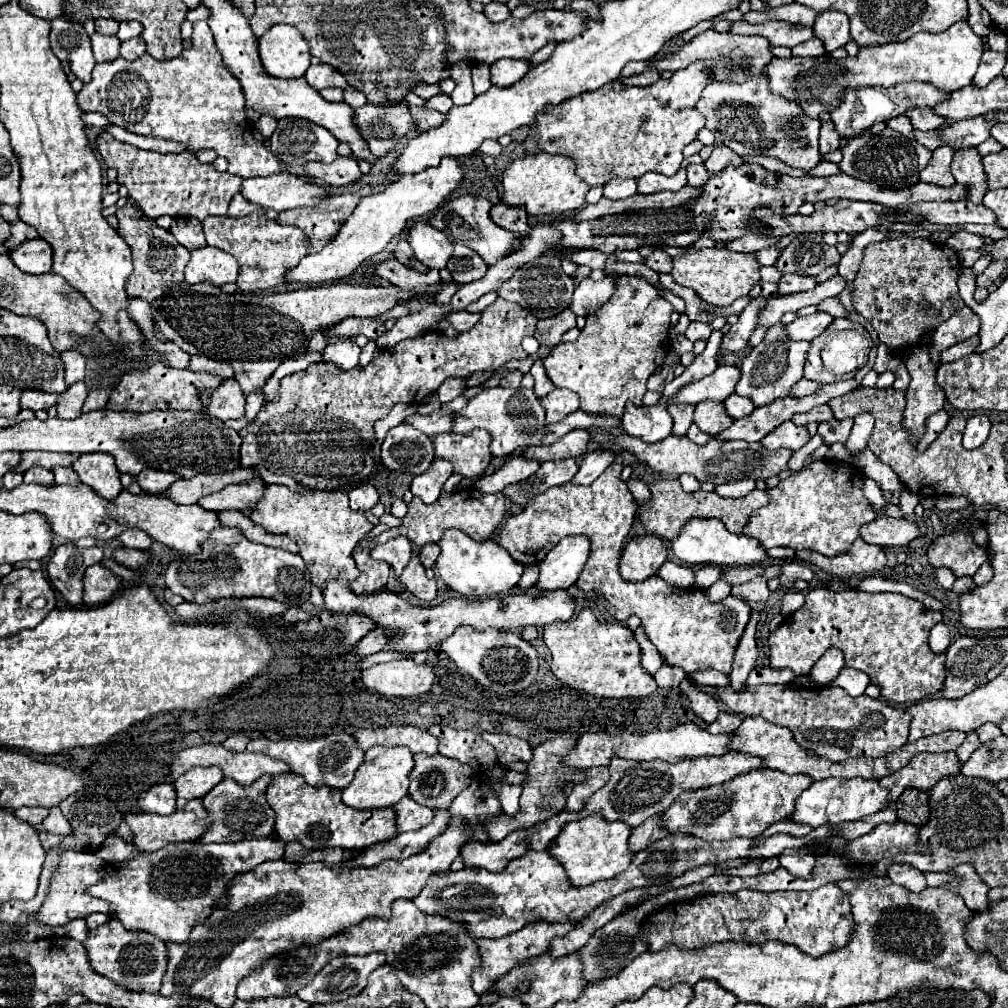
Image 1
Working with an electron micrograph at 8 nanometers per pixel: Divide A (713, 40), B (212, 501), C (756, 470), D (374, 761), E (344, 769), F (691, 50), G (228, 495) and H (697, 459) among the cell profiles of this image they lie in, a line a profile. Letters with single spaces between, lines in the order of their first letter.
A F
B G
C H
D
E

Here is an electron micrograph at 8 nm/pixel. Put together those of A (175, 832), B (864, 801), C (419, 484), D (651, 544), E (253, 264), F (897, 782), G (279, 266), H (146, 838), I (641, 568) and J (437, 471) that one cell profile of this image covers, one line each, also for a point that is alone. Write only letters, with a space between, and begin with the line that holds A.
A H
B
C J
D I
E G
F

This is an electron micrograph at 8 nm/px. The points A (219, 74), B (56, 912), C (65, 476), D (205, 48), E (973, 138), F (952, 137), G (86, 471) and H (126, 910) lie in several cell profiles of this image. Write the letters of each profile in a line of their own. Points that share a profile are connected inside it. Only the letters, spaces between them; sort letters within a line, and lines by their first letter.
A D
B
C
E F
G
H

